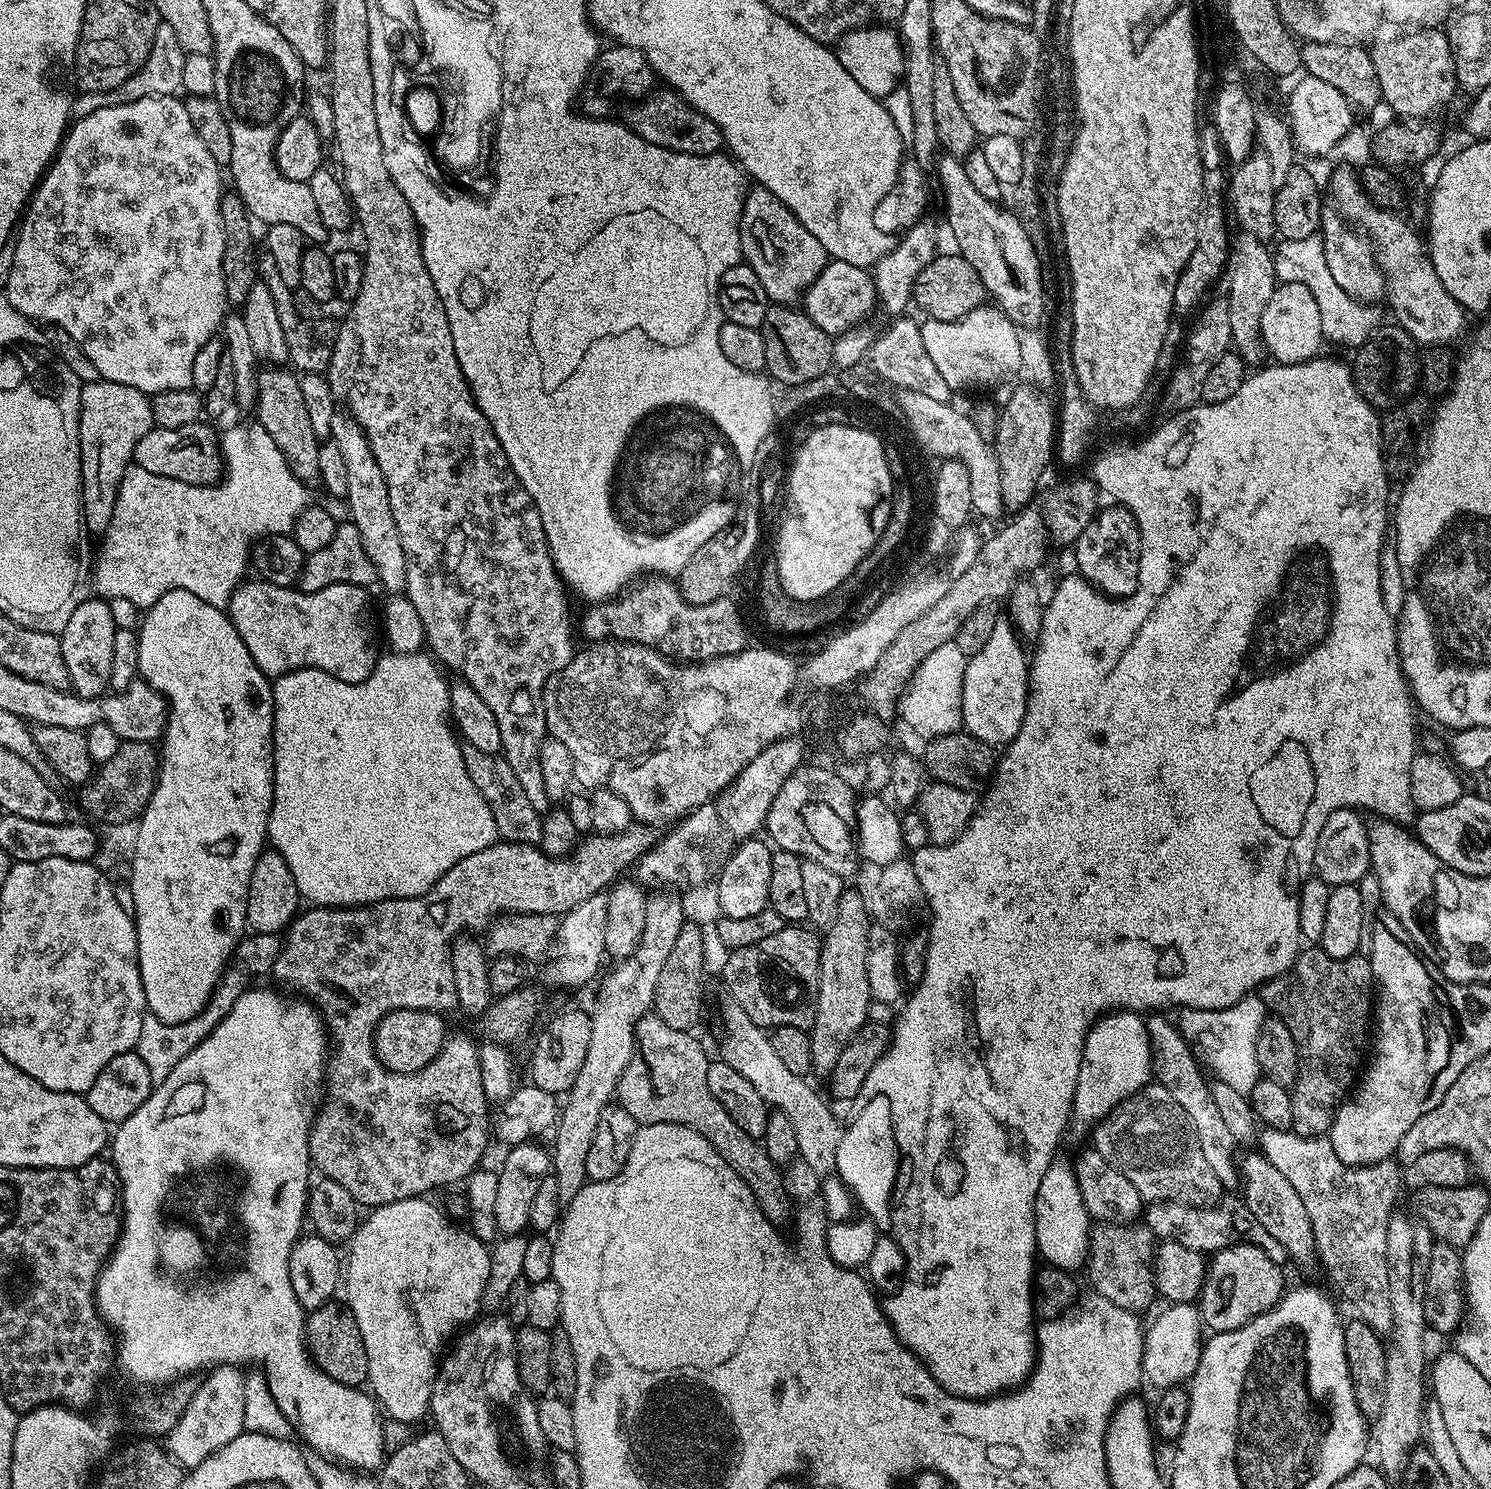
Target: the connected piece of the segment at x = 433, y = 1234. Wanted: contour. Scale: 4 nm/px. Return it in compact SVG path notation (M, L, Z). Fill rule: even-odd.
M413 1198L411 1200L396 1200L393 1204L384 1204L380 1208L371 1209L371 1211L367 1213L368 1217L366 1217L365 1220L363 1217L363 1219L359 1221L356 1232L352 1235L351 1241L347 1245L346 1251L348 1251L348 1256L346 1252L346 1267L342 1272L342 1292L348 1295L346 1307L352 1312L354 1320L358 1324L358 1330L361 1331L362 1342L365 1343L366 1358L369 1364L367 1383L370 1385L371 1395L374 1397L377 1405L379 1405L387 1415L388 1412L392 1415L391 1419L395 1421L395 1423L405 1426L411 1426L415 1420L420 1420L423 1416L425 1419L425 1417L429 1415L432 1406L432 1387L436 1381L436 1373L438 1371L438 1365L442 1360L442 1353L445 1351L449 1341L451 1341L461 1329L471 1325L473 1321L481 1315L486 1282L490 1278L490 1258L492 1257L492 1253L489 1245L487 1243L484 1245L474 1233L467 1232L464 1228L459 1228L459 1226L456 1225L459 1223L449 1219L441 1209L440 1213L428 1200L431 1199Z

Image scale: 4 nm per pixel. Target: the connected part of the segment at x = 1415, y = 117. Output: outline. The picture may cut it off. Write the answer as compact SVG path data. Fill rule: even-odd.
M1412 30L1409 33L1409 36L1400 36L1385 44L1377 43L1377 48L1373 47L1371 54L1383 103L1388 103L1400 115L1397 117L1408 122L1420 122L1431 117L1428 115L1439 104L1451 102L1452 95L1458 92L1458 81L1452 44L1443 31Z

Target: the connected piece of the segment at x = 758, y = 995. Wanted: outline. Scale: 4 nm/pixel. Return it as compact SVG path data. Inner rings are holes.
M786 926L782 930L778 930L778 934L770 934L770 938L766 938L763 942L754 942L754 946L742 946L741 948L731 949L727 953L728 961L724 964L724 984L728 987L731 999L738 1006L742 1006L742 1010L746 1010L746 1014L762 1029L771 1030L778 1026L798 1026L805 1030L811 1029L814 1018L816 1017L816 1003L818 1002L818 978L820 977L820 946L821 937L815 931L807 932L804 926Z

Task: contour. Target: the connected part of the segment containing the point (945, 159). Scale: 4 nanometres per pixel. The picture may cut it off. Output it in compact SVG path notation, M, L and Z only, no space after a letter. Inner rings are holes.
M944 154L935 164L940 192L944 195L948 228L956 239L955 251L966 258L974 270L978 270L985 293L996 299L993 300L995 307L1002 309L1021 329L1034 327L1044 312L1046 316L1046 293L1038 254L1034 254L1034 246L1030 246L1030 238L1026 230L1022 230L1022 222L1018 222L1015 212L1007 207L999 208L999 203L982 198L982 194L974 190L970 178L966 178L961 157Z

